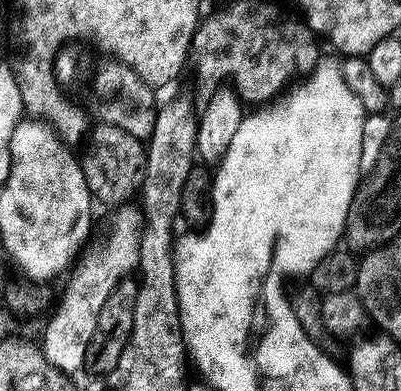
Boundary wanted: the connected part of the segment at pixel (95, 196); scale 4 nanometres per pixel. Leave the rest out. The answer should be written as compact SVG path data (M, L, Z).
M112 122L99 125L89 136L85 156L83 152L80 157L83 178L87 182L90 197L98 205L115 204L114 206L124 205L133 195L136 197L142 191L146 175L146 151L146 145L127 130L118 128Z

